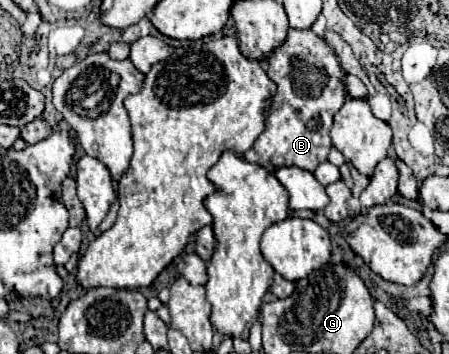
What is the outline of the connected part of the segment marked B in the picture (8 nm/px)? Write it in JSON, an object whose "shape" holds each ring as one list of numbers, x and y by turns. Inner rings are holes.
{"shape":[[289,30,281,46,265,58,265,64,267,76,277,84,277,94,271,102,267,128,253,148,245,152,245,160,263,166,269,172,277,172,283,166,297,166,313,172,327,160,333,146,329,130,333,126,335,112,347,98,347,86,343,80,345,72,341,70,329,42,313,30],[311,62,313,68,317,66,315,70,311,70]]}

